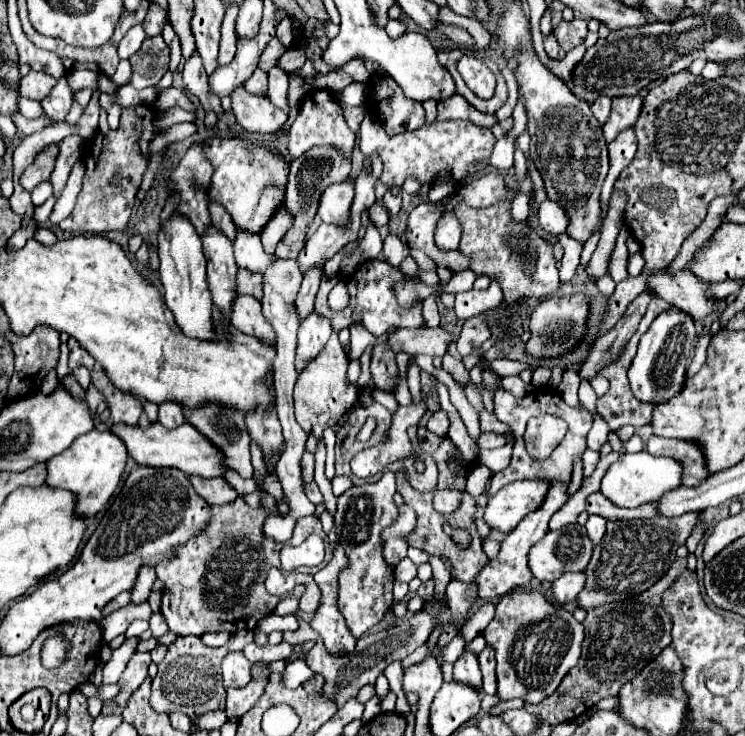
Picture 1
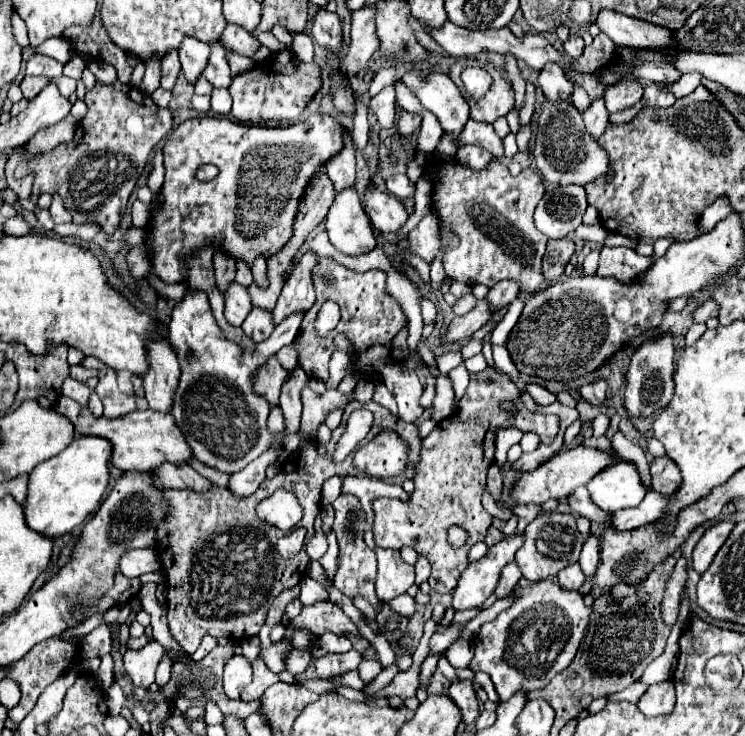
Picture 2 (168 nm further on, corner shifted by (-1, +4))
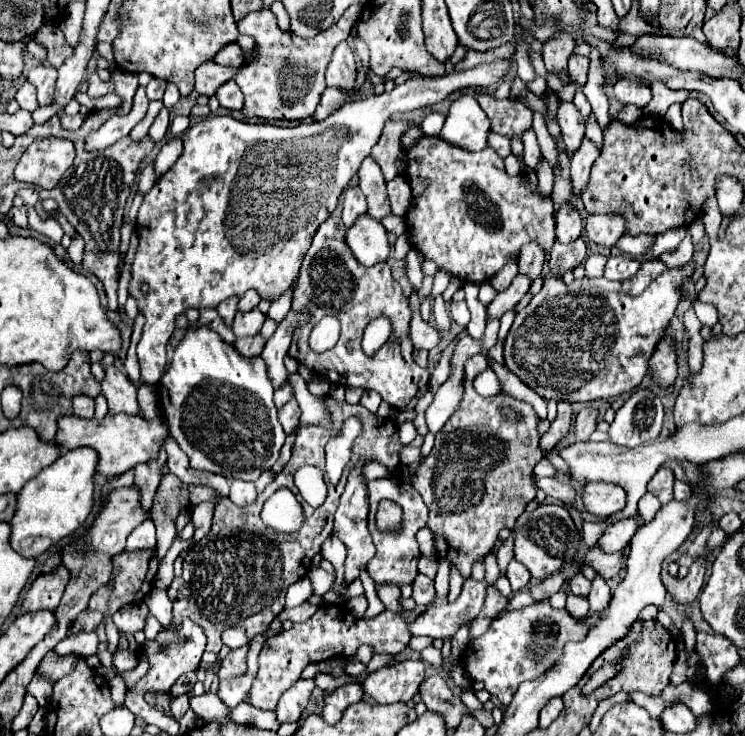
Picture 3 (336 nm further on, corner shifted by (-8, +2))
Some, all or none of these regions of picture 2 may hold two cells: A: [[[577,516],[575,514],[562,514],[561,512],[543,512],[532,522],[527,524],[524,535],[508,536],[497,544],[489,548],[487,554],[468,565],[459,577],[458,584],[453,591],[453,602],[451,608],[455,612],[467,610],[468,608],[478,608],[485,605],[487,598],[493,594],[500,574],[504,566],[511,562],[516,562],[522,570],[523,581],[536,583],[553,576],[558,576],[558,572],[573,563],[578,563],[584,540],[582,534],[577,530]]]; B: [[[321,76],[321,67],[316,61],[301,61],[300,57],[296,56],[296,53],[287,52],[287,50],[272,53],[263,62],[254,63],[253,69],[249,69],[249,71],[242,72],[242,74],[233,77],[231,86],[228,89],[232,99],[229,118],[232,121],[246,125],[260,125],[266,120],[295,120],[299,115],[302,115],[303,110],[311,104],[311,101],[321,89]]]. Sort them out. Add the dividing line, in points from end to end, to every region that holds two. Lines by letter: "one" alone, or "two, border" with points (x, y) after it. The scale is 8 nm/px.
A: two, border (524, 535), (523, 542), (514, 553), (514, 561)
B: one

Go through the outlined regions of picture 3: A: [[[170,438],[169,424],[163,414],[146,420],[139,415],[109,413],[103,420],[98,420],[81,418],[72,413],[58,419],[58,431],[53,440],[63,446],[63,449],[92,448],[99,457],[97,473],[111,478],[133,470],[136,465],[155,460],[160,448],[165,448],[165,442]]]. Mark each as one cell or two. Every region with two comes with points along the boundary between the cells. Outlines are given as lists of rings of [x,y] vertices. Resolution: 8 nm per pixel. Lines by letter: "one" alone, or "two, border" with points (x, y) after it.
A: one

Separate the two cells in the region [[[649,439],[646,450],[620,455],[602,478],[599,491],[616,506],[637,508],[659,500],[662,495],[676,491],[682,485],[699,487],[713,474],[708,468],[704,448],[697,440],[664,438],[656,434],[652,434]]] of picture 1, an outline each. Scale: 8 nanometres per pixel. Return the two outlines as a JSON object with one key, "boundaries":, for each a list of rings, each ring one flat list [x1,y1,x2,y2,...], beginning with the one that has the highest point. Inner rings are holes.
{"boundaries":[[[652,434,646,444,646,451,652,456,671,456,684,466,682,484,695,488,712,476,702,444,697,440,664,438]],[[645,449,636,453,620,455,618,461,608,467,606,475,602,478,601,488,606,499,621,508,637,508,637,506,655,502,662,495,676,491,682,486,684,466,679,460,671,456,652,456]]]}

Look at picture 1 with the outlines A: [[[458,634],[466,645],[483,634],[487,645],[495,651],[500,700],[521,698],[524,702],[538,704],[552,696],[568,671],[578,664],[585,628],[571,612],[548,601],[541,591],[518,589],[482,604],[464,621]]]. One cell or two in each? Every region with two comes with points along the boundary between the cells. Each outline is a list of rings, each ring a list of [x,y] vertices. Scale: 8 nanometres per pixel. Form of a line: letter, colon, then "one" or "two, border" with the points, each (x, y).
A: two, border (494, 600), (493, 616), (482, 633)

